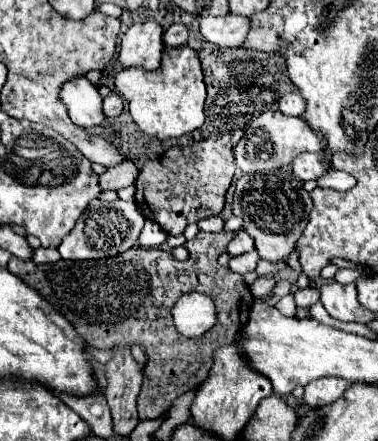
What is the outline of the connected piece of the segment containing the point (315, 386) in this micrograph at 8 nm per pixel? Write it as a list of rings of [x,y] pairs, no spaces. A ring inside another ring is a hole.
[[[333,376],[319,378],[319,380],[309,382],[305,386],[305,398],[303,398],[303,402],[307,406],[311,406],[311,408],[335,402],[337,398],[343,396],[343,392],[347,390],[347,386],[349,386],[349,382],[343,380],[343,378],[333,378]]]

